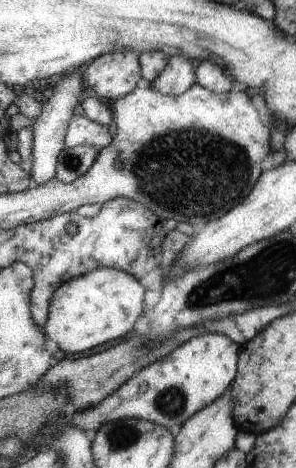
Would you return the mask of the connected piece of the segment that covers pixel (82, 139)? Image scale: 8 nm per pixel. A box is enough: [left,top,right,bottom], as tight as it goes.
[66,112,114,152]

